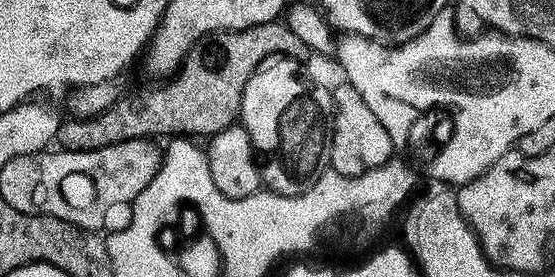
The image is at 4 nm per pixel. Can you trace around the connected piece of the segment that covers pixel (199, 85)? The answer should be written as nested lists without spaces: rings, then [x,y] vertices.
[[[281,21],[269,22],[263,26],[257,26],[256,28],[248,28],[247,30],[231,30],[225,34],[212,34],[208,38],[203,38],[202,41],[196,43],[193,48],[190,49],[190,55],[186,58],[186,61],[182,64],[182,69],[178,71],[177,75],[169,79],[170,82],[167,86],[150,86],[143,94],[138,94],[135,98],[128,97],[125,100],[115,106],[113,110],[108,110],[100,115],[98,118],[88,119],[86,121],[79,120],[66,120],[63,121],[62,127],[58,130],[58,137],[56,139],[57,145],[61,147],[67,154],[79,154],[80,152],[96,152],[97,150],[103,150],[104,148],[112,148],[116,144],[124,144],[125,142],[144,142],[147,140],[159,140],[158,138],[166,138],[165,140],[174,140],[179,136],[185,136],[190,140],[202,140],[198,138],[204,138],[204,140],[210,140],[218,133],[224,132],[226,129],[235,125],[241,119],[242,116],[242,97],[244,92],[248,88],[248,80],[252,80],[252,76],[256,72],[256,68],[260,68],[260,64],[264,64],[264,60],[268,60],[272,56],[282,54],[285,58],[297,58],[299,60],[307,57],[308,51],[303,41],[299,36],[296,36],[294,31],[290,30],[289,26],[283,24]]]

